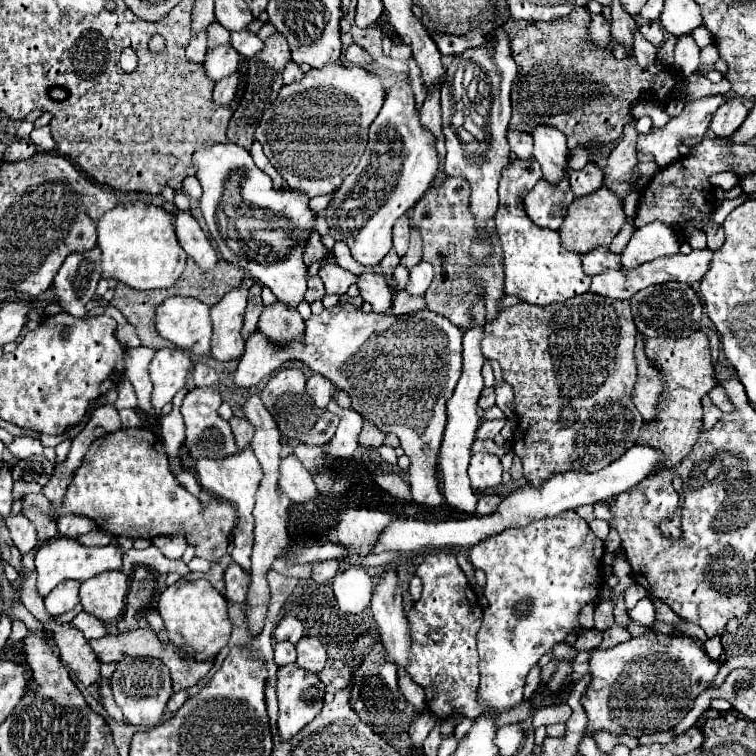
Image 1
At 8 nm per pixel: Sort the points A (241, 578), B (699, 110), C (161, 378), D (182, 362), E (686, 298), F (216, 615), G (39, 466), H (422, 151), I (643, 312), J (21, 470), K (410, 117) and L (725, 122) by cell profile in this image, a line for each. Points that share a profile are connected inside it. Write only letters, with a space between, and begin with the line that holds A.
A
B
C D
E I
F
G J
H K
L

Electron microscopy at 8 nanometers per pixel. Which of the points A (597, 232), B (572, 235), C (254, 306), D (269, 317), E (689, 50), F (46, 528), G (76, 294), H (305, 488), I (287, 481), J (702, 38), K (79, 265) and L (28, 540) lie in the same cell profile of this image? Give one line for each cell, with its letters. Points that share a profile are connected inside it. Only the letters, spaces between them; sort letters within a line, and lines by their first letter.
A B
C
D
E
F
G K
H I
J
L

